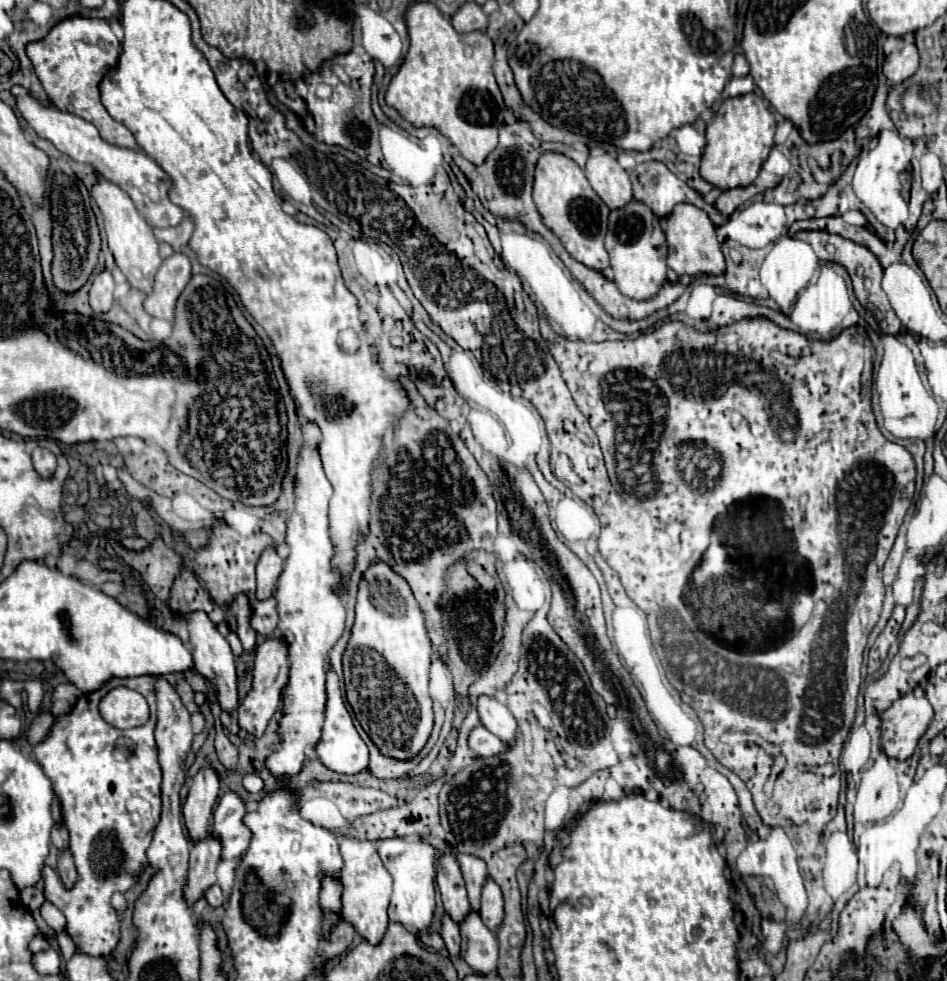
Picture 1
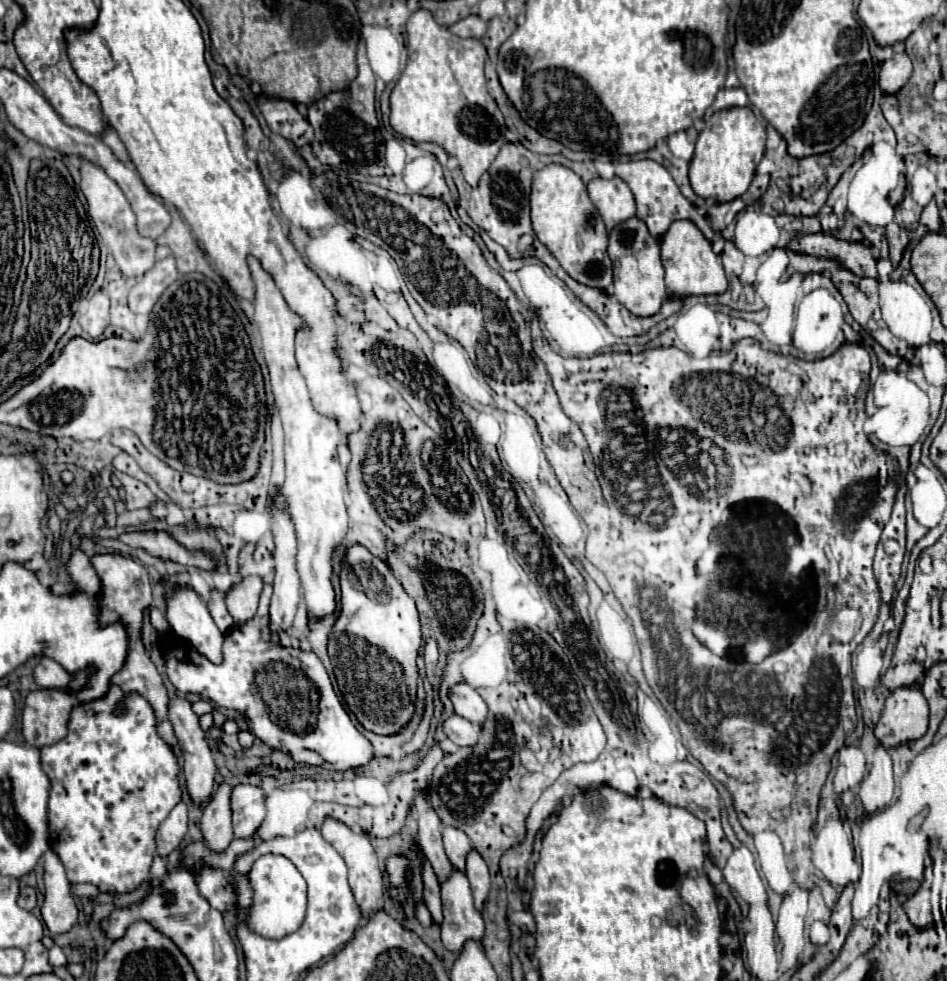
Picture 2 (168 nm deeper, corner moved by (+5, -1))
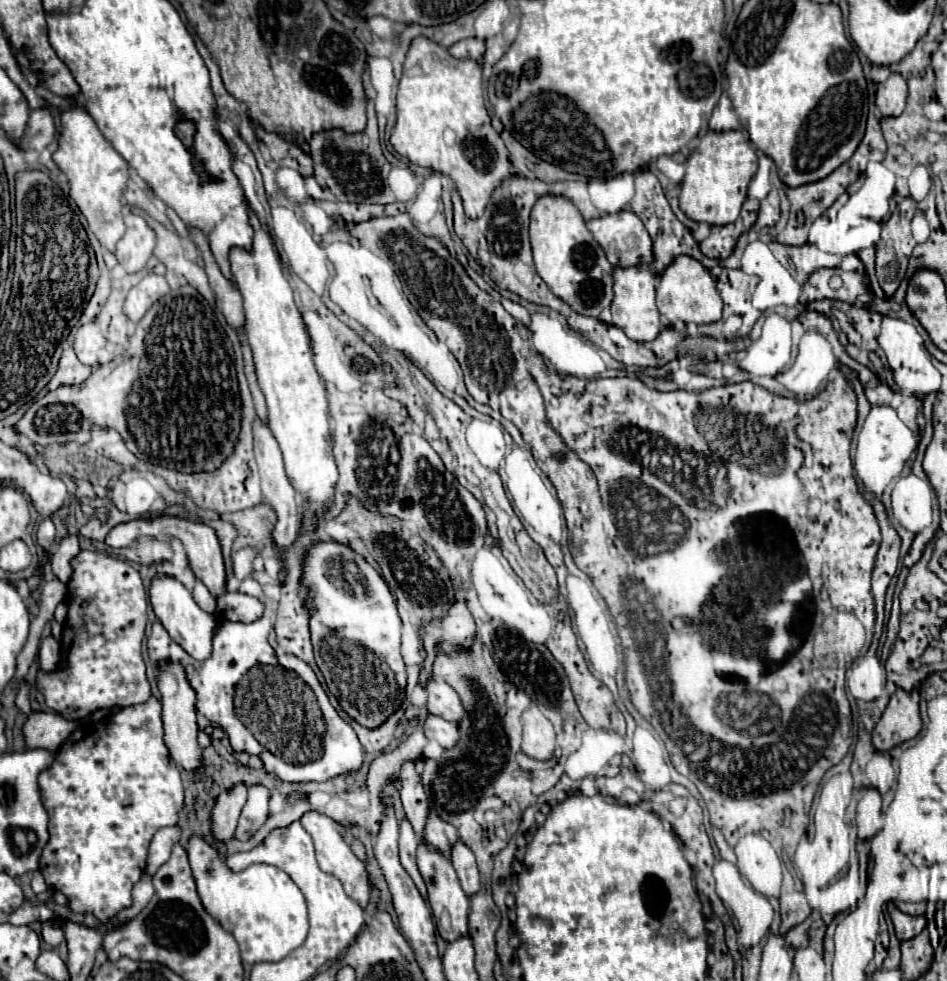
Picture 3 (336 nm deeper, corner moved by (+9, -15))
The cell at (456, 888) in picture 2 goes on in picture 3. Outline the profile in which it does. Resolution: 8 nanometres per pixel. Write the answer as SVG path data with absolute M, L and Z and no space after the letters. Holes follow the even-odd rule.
M420 844L418 846L418 852L416 852L416 860L418 860L418 870L426 882L426 888L428 888L428 904L432 908L432 914L438 922L438 930L440 930L440 936L446 940L446 942L452 942L452 940L458 940L460 936L466 936L468 934L468 908L470 908L470 898L462 892L462 886L458 884L458 876L452 868L452 862L442 856L442 852L438 852L432 844ZM442 912L448 914L448 920L450 920L450 930L442 928L440 926L440 916Z

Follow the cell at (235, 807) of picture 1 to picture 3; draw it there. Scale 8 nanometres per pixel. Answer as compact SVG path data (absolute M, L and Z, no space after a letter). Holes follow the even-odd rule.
M254 784L248 788L248 802L240 814L238 826L236 826L236 838L248 840L268 818L268 800L270 790L262 784Z

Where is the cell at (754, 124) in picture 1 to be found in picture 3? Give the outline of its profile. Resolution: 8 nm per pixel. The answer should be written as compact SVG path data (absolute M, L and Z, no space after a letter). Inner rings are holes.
M708 130L700 144L692 150L684 162L686 174L682 180L680 208L694 222L706 222L710 226L724 226L738 218L742 202L746 200L748 182L756 174L758 158L744 130L712 132Z

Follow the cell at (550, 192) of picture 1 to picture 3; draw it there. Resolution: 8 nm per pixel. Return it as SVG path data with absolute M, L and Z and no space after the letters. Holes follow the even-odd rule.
M542 196L534 204L532 216L530 216L530 242L532 242L536 272L548 284L550 292L554 292L554 296L564 300L574 312L578 312L582 316L592 316L592 318L598 318L600 312L610 306L612 284L614 284L614 278L612 278L614 266L606 260L602 246L592 238L590 230L586 228L582 214L576 210L576 206L568 198L564 198L564 196Z

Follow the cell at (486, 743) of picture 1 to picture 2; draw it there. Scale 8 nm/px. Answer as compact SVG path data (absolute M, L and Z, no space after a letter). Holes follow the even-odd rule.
M456 714L452 718L448 718L442 726L444 726L446 736L456 746L476 746L478 744L478 734L482 732L480 726L474 726L472 722L468 722L468 720L464 720Z

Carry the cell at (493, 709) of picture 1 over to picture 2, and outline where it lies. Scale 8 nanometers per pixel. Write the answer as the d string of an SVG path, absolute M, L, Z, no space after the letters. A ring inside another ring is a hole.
M458 684L450 690L450 698L454 704L454 710L458 716L466 718L468 722L474 722L478 726L482 726L482 722L486 722L490 710L488 704L482 700L482 696L468 684Z

